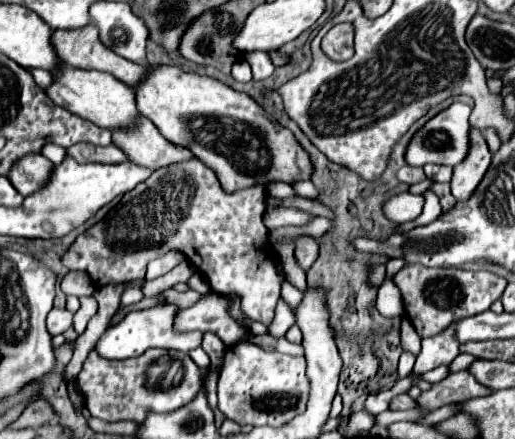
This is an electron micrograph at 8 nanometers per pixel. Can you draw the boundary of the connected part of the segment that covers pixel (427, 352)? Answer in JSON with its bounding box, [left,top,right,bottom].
[413,328,459,374]

